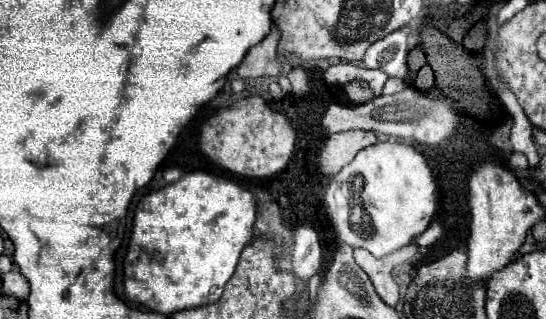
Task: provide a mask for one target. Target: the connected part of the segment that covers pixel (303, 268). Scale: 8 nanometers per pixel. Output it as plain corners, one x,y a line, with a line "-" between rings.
311,226
295,228
293,248
293,272
301,282
309,282
321,270
321,244
319,236

